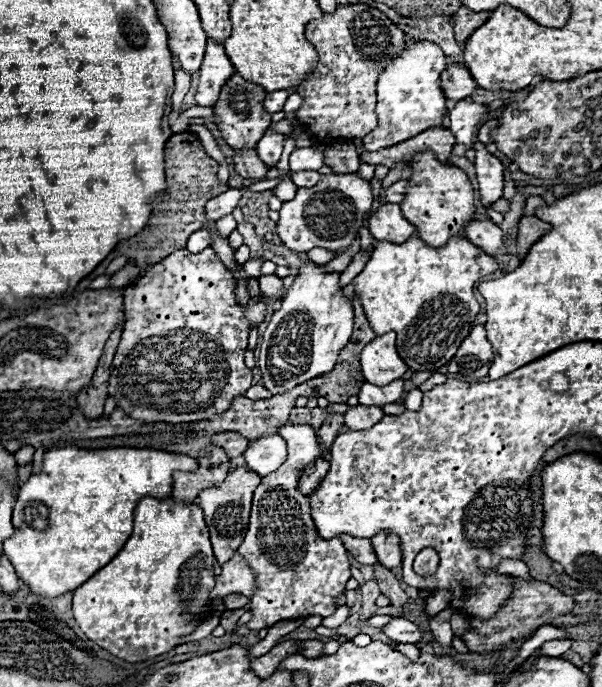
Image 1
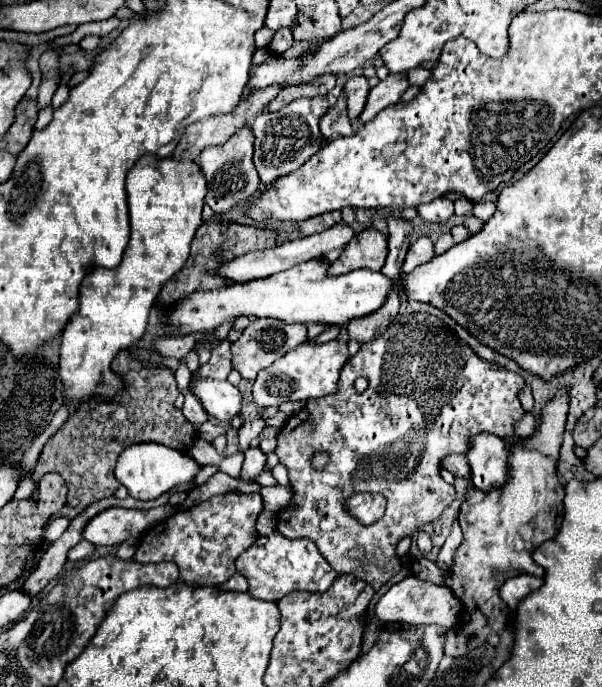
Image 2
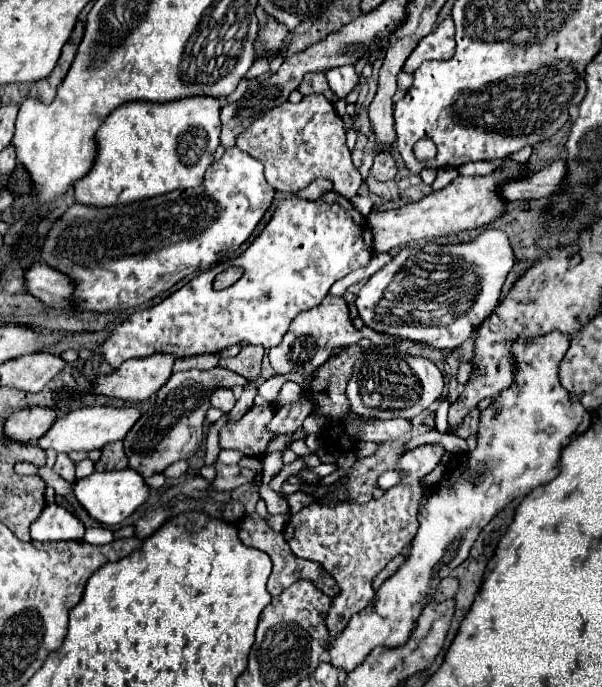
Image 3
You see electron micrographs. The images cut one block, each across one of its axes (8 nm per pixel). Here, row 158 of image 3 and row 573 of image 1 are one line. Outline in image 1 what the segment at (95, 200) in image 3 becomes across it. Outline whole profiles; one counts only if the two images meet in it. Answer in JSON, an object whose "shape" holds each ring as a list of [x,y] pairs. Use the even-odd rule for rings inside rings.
{"shape":[[[140,498],[134,510],[134,530],[124,548],[100,572],[86,580],[74,592],[74,620],[82,632],[100,648],[124,662],[144,662],[172,650],[180,636],[192,634],[204,620],[202,608],[208,600],[208,590],[214,584],[214,554],[210,546],[204,512],[196,502],[178,502],[174,498],[156,500]]]}

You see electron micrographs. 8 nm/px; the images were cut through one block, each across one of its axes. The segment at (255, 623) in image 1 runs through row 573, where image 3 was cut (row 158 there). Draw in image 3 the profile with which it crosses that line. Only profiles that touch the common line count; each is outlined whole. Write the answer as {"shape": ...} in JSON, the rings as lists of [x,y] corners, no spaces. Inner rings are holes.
{"shape":[[[324,94],[304,96],[298,104],[284,102],[262,118],[254,120],[236,140],[236,146],[248,152],[252,158],[264,164],[264,174],[268,184],[294,196],[298,190],[310,186],[316,178],[328,178],[334,182],[334,192],[344,198],[356,196],[362,178],[350,160],[350,150],[346,146],[344,122],[334,110],[334,104],[324,98]]]}

